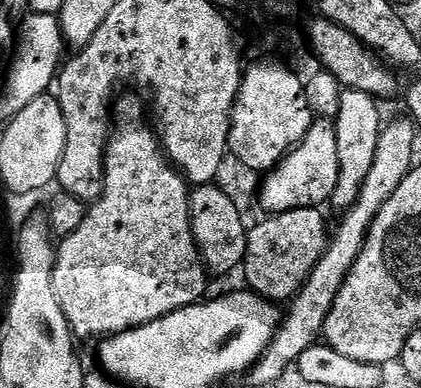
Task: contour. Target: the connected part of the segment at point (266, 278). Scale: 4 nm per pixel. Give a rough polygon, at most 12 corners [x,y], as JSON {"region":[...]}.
{"region":[[321,207],[248,228],[248,290],[278,305],[327,246]]}

